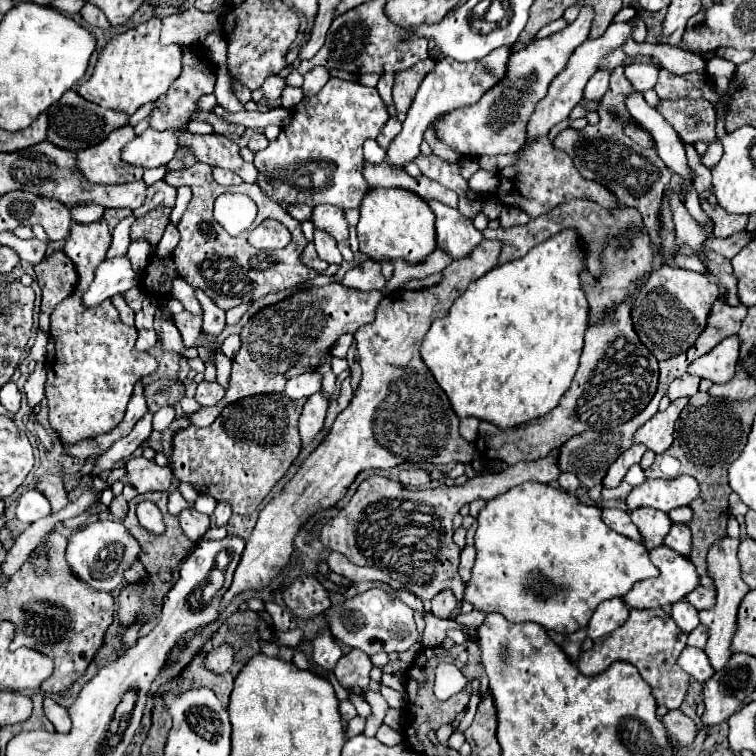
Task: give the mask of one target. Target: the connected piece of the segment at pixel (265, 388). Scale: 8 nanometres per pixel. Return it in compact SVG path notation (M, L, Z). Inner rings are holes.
M439 248L421 264L405 264L397 262L393 278L387 281L385 290L373 290L371 292L359 292L349 290L341 284L327 284L323 288L309 288L303 292L295 292L291 298L263 308L259 314L255 314L245 328L241 330L241 350L233 358L231 368L231 382L223 396L223 400L217 406L201 408L197 414L189 416L191 424L195 426L211 426L215 418L221 414L225 406L231 402L253 396L253 394L265 394L265 392L283 392L285 382L291 376L299 376L305 372L313 372L319 364L319 358L325 358L331 350L331 346L337 342L343 334L355 334L359 326L371 322L375 318L375 310L379 300L393 292L401 289L405 282L413 278L423 278L435 272L443 272L445 266L451 262L451 256Z

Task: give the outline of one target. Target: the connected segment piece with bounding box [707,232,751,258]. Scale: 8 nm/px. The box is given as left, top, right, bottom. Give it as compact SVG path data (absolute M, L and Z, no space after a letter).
M739 232L735 236L729 236L729 238L709 238L707 240L707 248L713 250L713 252L719 252L723 254L725 258L733 258L743 246L749 244L751 238L747 238L747 232Z

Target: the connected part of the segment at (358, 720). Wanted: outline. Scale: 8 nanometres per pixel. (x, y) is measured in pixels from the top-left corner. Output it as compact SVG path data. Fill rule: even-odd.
M355 716L349 724L347 724L347 728L345 728L345 734L347 734L347 738L353 738L353 736L357 736L357 734L361 734L363 730L365 730L366 718L361 718L361 716Z

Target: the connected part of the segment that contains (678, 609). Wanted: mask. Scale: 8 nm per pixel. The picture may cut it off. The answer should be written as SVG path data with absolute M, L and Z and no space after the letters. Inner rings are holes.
M679 600L679 602L673 604L671 616L677 622L679 630L683 630L685 634L689 634L699 624L699 612L693 606L689 606L685 600Z

